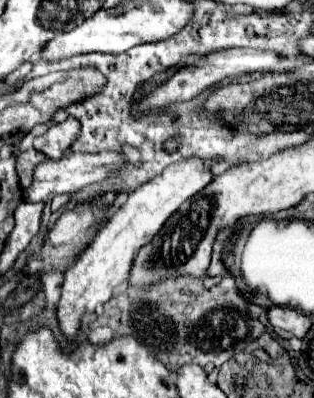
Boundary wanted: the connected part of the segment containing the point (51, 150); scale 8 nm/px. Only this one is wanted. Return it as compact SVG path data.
M69 117L67 121L55 123L49 131L45 131L39 137L35 137L33 145L45 157L59 159L59 157L63 157L65 151L71 149L71 145L75 143L77 135L79 135L79 121L75 117Z

